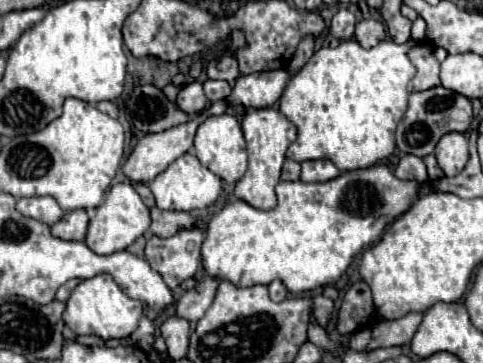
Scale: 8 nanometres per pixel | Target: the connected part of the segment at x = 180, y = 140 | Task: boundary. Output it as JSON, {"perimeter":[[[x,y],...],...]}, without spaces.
{"perimeter":[[[217,101],[217,103],[211,103],[209,109],[201,111],[197,117],[193,117],[189,123],[183,123],[183,125],[177,125],[177,127],[171,127],[171,129],[165,129],[161,133],[149,133],[145,135],[143,139],[137,141],[137,145],[133,147],[127,163],[123,165],[123,173],[135,181],[135,183],[149,183],[153,181],[161,171],[165,171],[177,157],[181,157],[183,153],[191,151],[193,149],[193,137],[195,137],[195,129],[207,119],[207,117],[213,117],[213,115],[223,115],[227,111],[227,101]]]}

